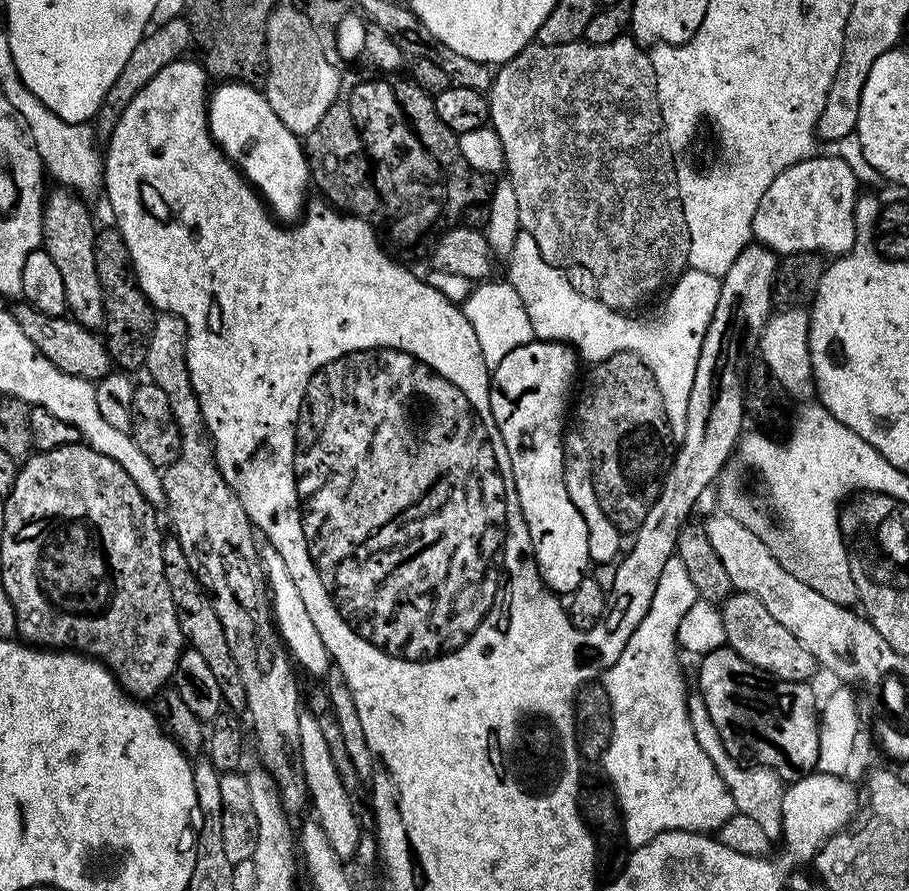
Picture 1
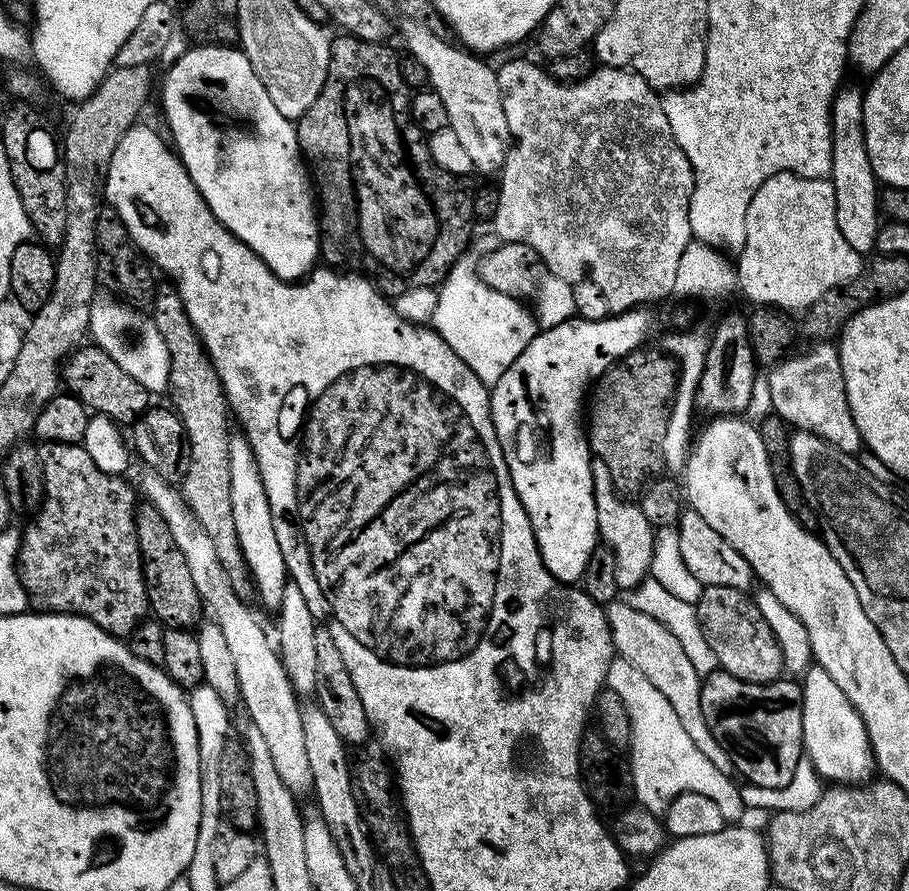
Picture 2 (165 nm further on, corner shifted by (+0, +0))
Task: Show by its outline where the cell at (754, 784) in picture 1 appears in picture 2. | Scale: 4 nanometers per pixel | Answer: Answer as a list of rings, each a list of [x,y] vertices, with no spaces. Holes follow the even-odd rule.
[[[612,601],[604,611],[611,628],[613,649],[617,655],[630,662],[634,668],[640,671],[641,676],[649,679],[661,691],[662,696],[672,705],[674,714],[678,715],[683,730],[693,739],[694,746],[697,746],[698,750],[701,750],[702,754],[705,754],[718,770],[730,774],[733,766],[729,756],[720,741],[711,734],[709,727],[706,726],[705,715],[702,714],[702,677],[691,665],[690,658],[679,645],[678,638],[675,638],[666,626],[662,626],[654,618],[647,617],[640,610],[634,610],[627,604],[627,601]]]

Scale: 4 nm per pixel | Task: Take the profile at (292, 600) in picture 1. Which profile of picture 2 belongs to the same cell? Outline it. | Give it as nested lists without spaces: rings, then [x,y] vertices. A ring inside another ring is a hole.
[[[243,434],[230,435],[230,510],[234,510],[238,546],[255,591],[256,588],[260,591],[266,607],[279,609],[286,583],[282,546],[278,546],[278,534],[274,534],[274,518],[270,514],[270,502],[266,498],[266,486],[262,486],[262,474],[258,470],[254,450]]]

